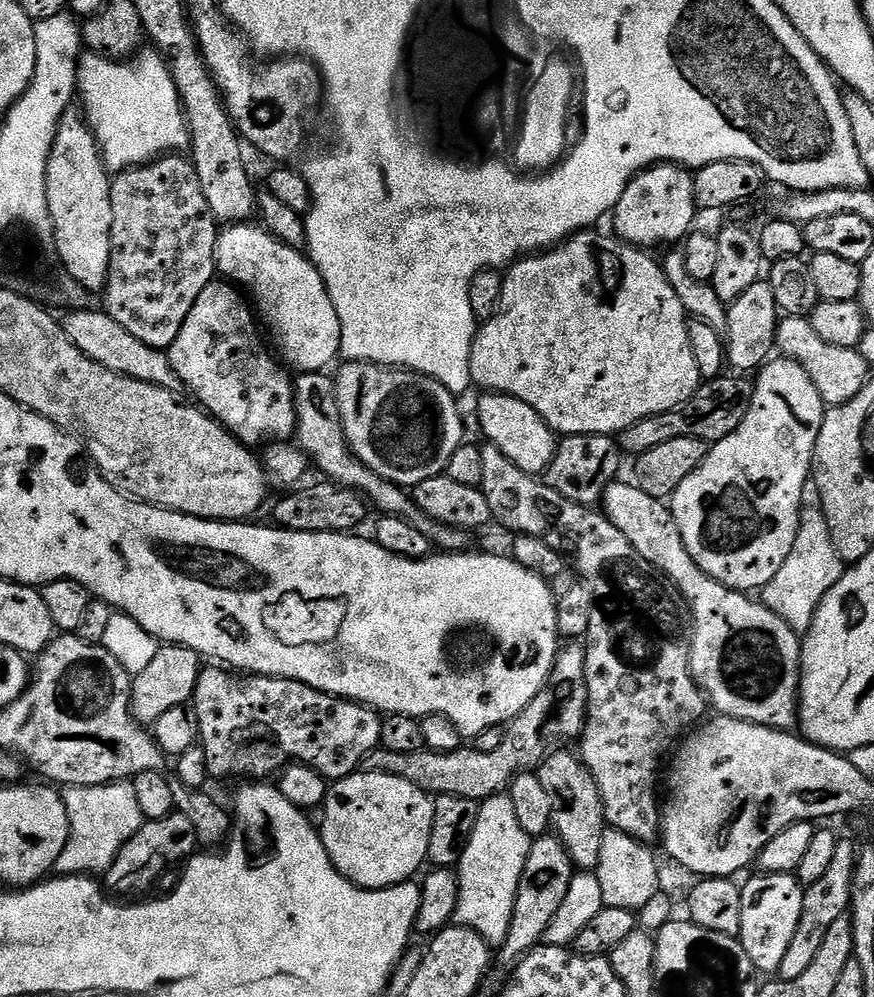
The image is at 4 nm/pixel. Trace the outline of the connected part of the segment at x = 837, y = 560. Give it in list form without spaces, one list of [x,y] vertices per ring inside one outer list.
[[[818,506],[808,507],[800,509],[798,534],[790,554],[786,554],[786,562],[782,562],[782,570],[778,570],[778,574],[774,574],[774,578],[770,578],[770,582],[762,589],[763,604],[774,610],[774,614],[778,614],[778,618],[782,618],[782,622],[786,622],[786,626],[790,626],[797,634],[810,630],[822,598],[826,598],[830,586],[842,578],[846,567],[838,550],[834,550],[824,511]]]

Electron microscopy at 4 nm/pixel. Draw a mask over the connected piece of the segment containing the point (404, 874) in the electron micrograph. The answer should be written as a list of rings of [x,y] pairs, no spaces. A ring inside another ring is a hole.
[[[357,770],[329,787],[322,805],[323,812],[324,821],[319,821],[318,831],[326,846],[326,854],[330,854],[332,865],[359,888],[389,888],[411,881],[415,877],[412,875],[428,860],[434,800],[414,786],[414,782],[406,782],[406,778]]]

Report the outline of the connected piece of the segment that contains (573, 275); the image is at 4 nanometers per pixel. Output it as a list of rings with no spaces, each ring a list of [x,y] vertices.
[[[585,230],[568,237],[563,244],[549,248],[539,254],[529,254],[517,259],[503,273],[504,285],[500,309],[494,318],[483,321],[472,338],[470,354],[470,374],[473,385],[485,393],[501,392],[507,396],[526,402],[535,412],[552,427],[553,432],[561,437],[566,436],[611,436],[624,432],[634,422],[647,416],[657,416],[666,410],[674,410],[682,402],[686,402],[695,394],[702,381],[698,374],[698,362],[694,362],[694,354],[690,351],[688,337],[689,317],[684,311],[682,302],[678,302],[678,294],[674,294],[674,286],[666,282],[666,274],[659,263],[651,260],[647,251],[631,244],[625,244],[615,235],[599,236],[596,230]]]

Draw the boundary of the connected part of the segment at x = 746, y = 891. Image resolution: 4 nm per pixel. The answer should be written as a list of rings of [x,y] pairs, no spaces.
[[[770,872],[756,874],[753,880],[743,881],[742,894],[742,926],[739,942],[750,956],[757,973],[779,973],[782,958],[786,958],[786,950],[794,939],[794,930],[798,930],[798,918],[802,918],[802,902],[804,888],[795,875],[786,872]]]

